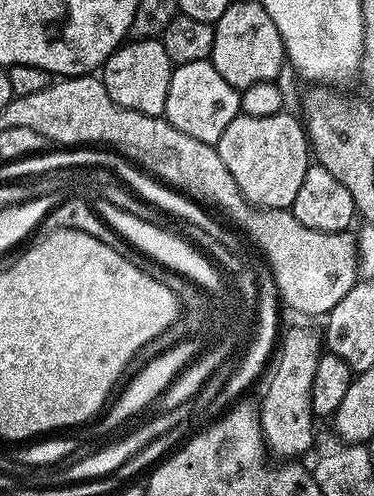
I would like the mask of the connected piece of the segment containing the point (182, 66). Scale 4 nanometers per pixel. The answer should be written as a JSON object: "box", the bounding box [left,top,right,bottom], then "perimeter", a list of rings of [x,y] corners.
{"box":[166,61,242,144],"perimeter":[[[200,61],[192,63],[180,63],[174,66],[174,71],[168,84],[168,100],[166,101],[166,121],[172,123],[184,136],[192,136],[192,140],[200,140],[217,144],[220,136],[224,136],[224,128],[232,124],[242,108],[240,91],[216,68],[211,62]]]}

